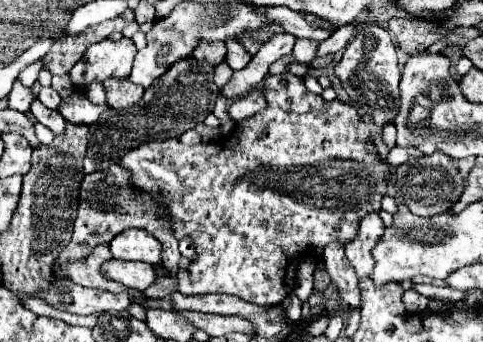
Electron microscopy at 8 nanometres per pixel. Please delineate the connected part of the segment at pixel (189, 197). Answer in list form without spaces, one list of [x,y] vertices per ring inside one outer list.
[[[293,73],[267,77],[263,81],[263,93],[265,93],[265,99],[267,99],[267,107],[263,111],[259,111],[257,115],[237,123],[235,131],[227,137],[221,137],[213,143],[199,143],[195,147],[187,147],[175,137],[173,139],[163,139],[163,141],[149,141],[149,143],[139,145],[137,149],[131,149],[121,159],[121,165],[131,171],[133,185],[143,189],[143,191],[149,191],[155,199],[161,197],[161,201],[167,205],[167,209],[171,213],[171,219],[173,219],[177,239],[181,239],[187,233],[195,243],[195,259],[185,269],[185,273],[177,271],[179,291],[183,295],[227,293],[227,295],[235,295],[235,297],[241,297],[245,301],[257,303],[257,305],[277,305],[285,299],[285,279],[287,279],[289,287],[293,285],[293,277],[295,277],[295,271],[297,271],[297,263],[301,259],[301,251],[309,253],[309,249],[325,247],[329,241],[337,241],[337,239],[345,245],[349,239],[353,239],[353,231],[357,231],[357,219],[361,219],[361,215],[365,215],[369,211],[381,211],[381,197],[387,193],[385,167],[377,157],[367,153],[365,141],[369,139],[371,131],[365,125],[365,121],[357,115],[357,111],[351,105],[347,105],[339,99],[325,101],[321,95],[307,91],[303,79],[293,75]]]

